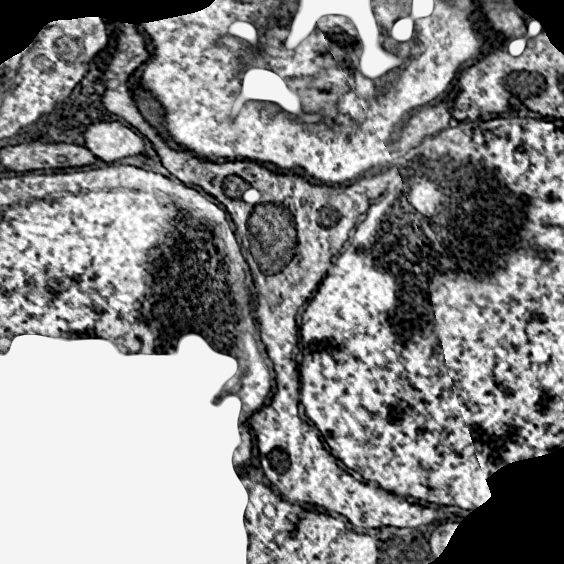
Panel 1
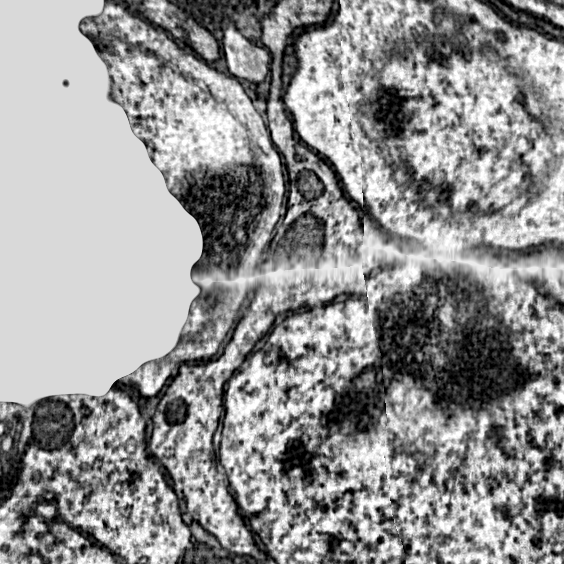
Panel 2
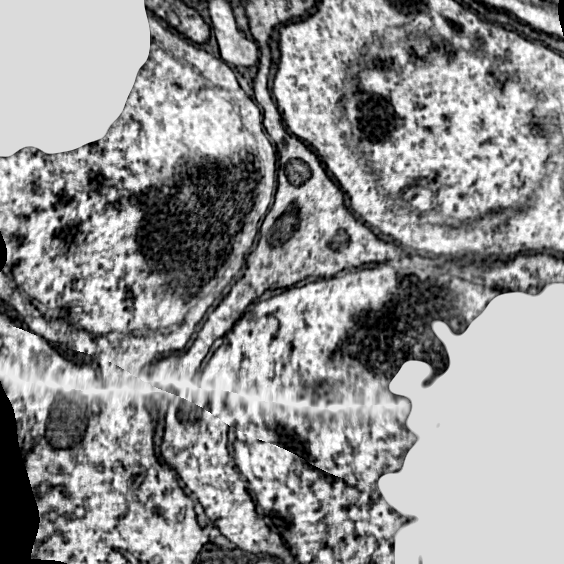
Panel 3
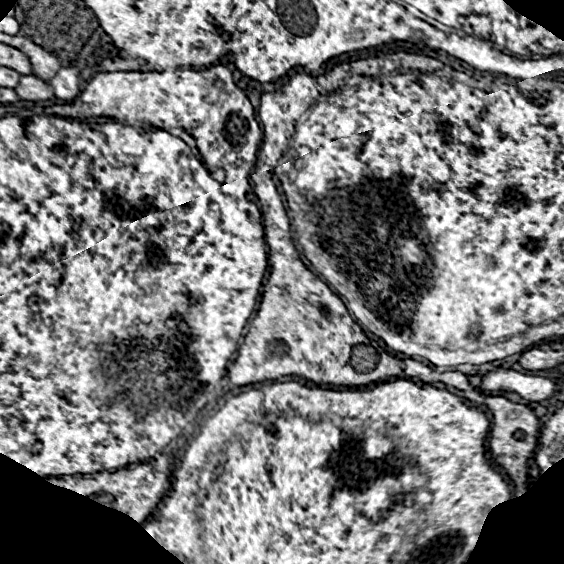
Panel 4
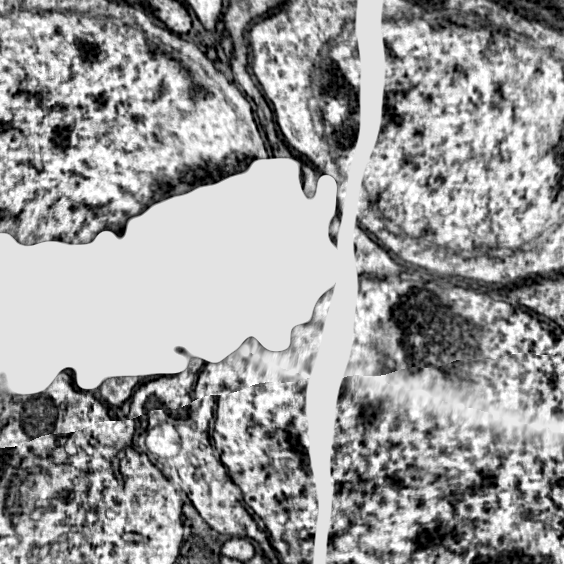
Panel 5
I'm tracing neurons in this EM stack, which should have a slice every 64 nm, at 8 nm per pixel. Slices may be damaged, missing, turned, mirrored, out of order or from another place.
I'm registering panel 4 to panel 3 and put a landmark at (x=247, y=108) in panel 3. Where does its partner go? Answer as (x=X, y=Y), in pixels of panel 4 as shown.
(x=445, y=357)

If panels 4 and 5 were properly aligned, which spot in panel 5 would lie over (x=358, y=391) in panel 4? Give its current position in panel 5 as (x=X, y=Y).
(x=316, y=160)

